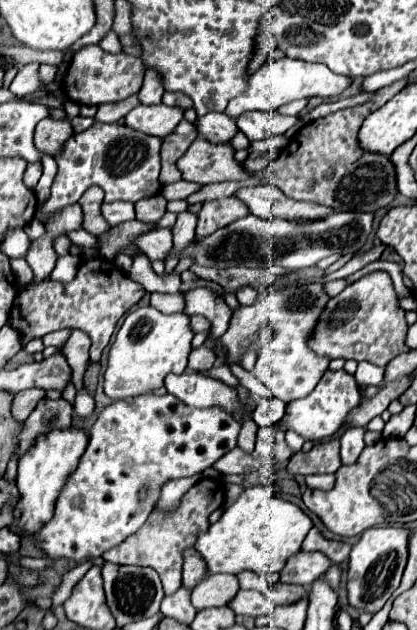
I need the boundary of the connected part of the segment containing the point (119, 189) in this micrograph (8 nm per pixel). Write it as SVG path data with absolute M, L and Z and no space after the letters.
M92 124L88 130L70 136L64 152L56 158L58 174L52 184L52 194L40 212L54 212L68 204L76 204L78 198L90 186L100 186L108 202L128 200L138 202L160 192L160 146L162 140L144 136L142 132L128 130L124 124Z

